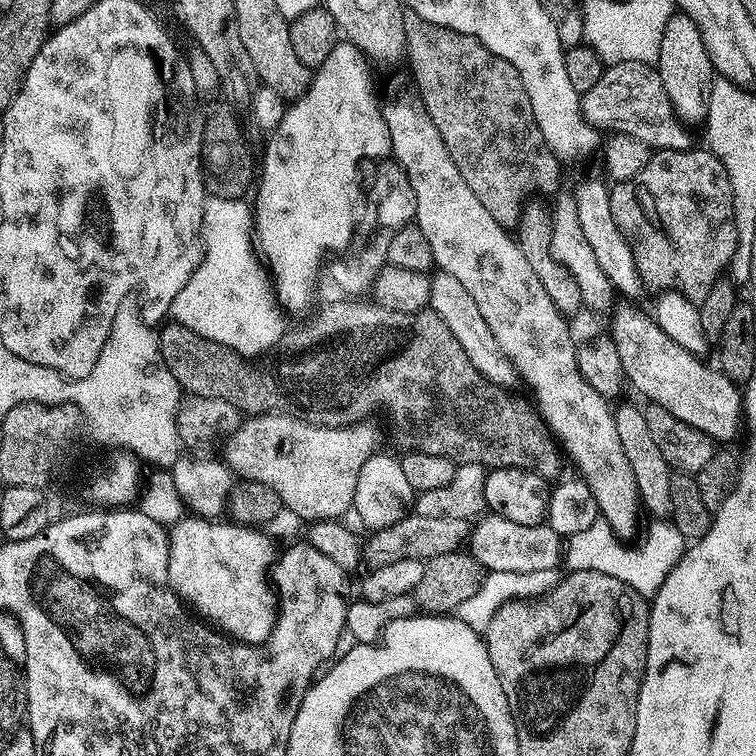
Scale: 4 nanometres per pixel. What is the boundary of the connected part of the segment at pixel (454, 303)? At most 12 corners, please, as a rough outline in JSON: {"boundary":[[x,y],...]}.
{"boundary":[[437,271],[431,303],[477,372],[517,383],[478,302],[458,278]]}

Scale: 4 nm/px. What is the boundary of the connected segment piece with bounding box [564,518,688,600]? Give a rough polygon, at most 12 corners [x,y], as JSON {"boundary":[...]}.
{"boundary":[[603,518],[569,537],[569,571],[598,570],[651,599],[688,548],[656,520],[642,546]]}

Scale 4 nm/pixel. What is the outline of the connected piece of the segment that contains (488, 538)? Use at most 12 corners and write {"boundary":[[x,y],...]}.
{"boundary":[[488,514],[470,554],[488,572],[559,569],[562,537],[547,523]]}

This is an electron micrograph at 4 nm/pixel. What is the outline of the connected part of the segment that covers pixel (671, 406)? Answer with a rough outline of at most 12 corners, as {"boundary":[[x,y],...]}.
{"boundary":[[635,303],[613,311],[624,379],[648,404],[732,440],[742,392]]}

